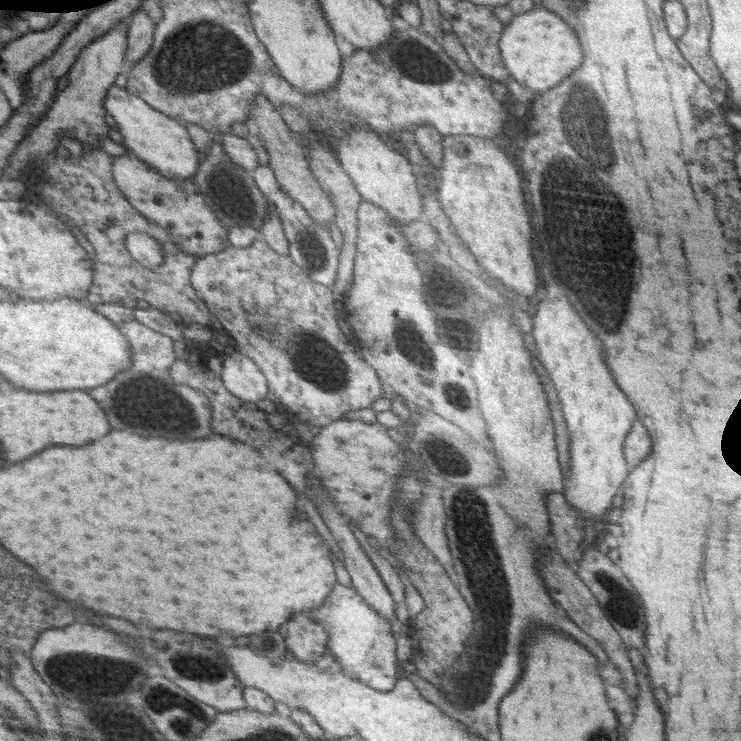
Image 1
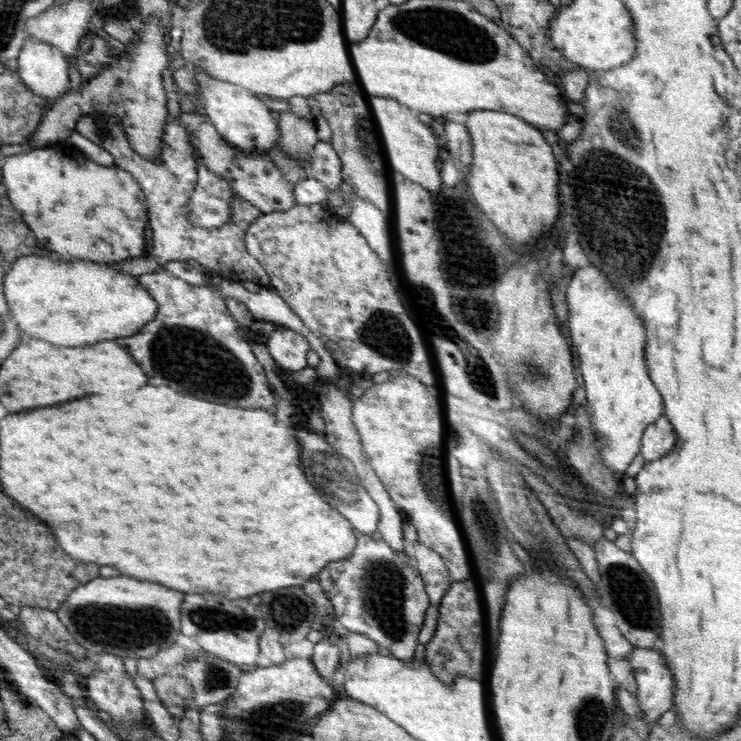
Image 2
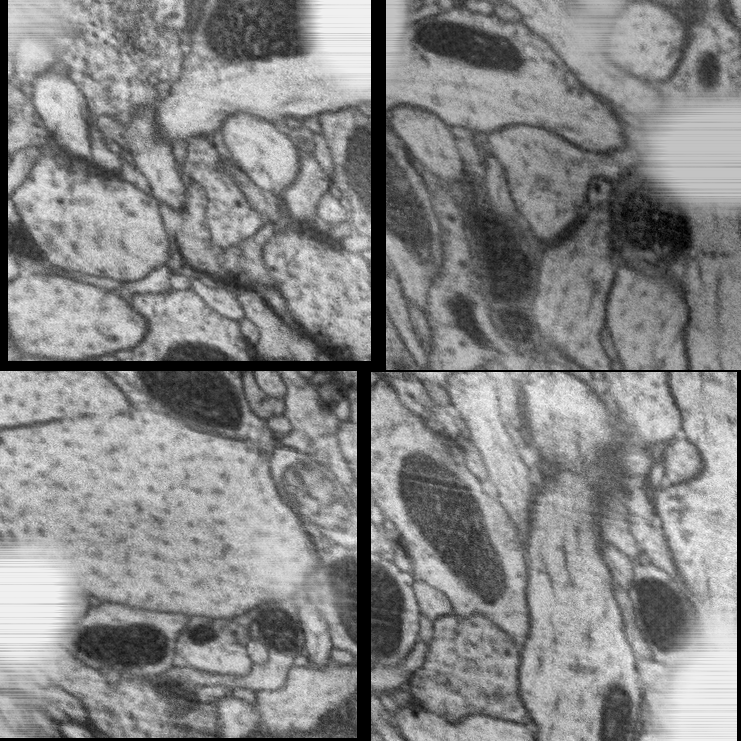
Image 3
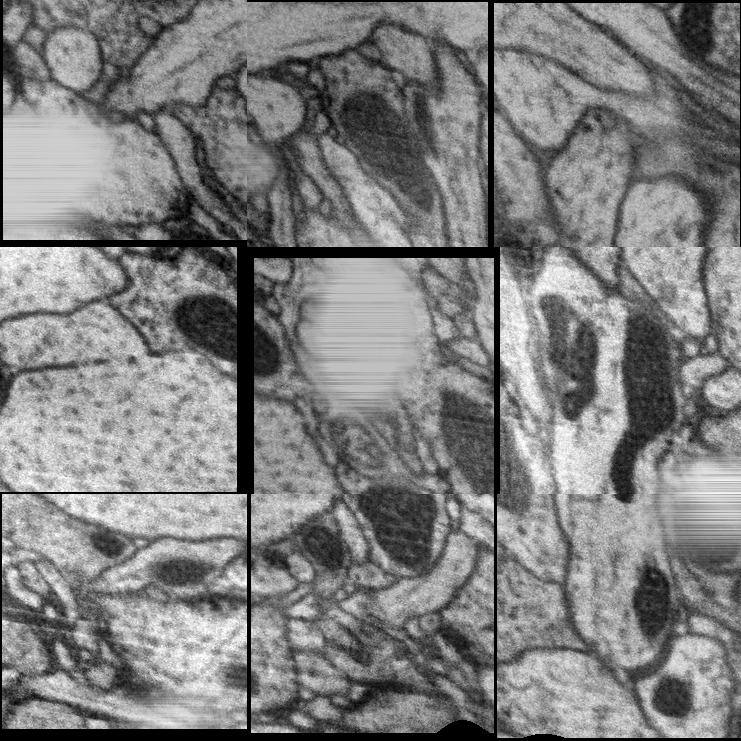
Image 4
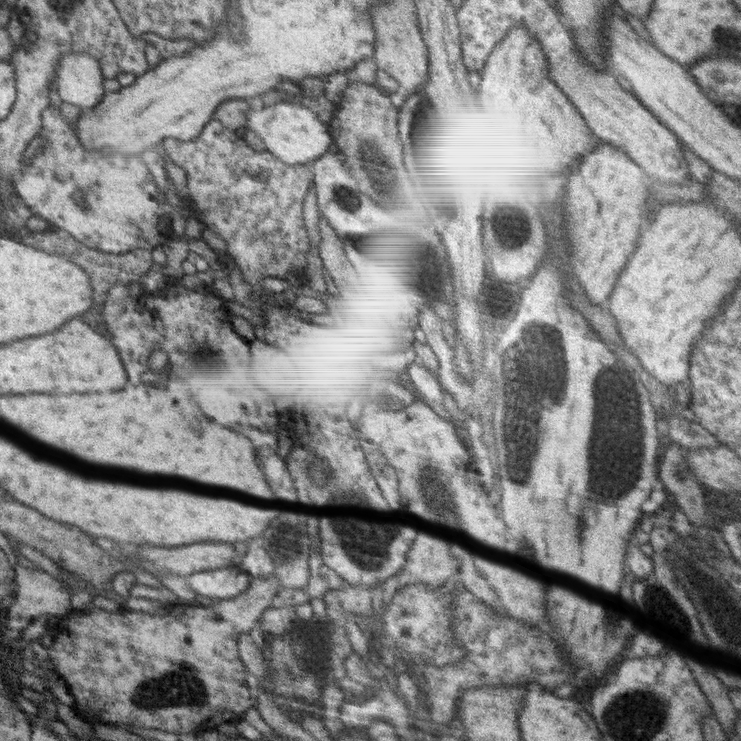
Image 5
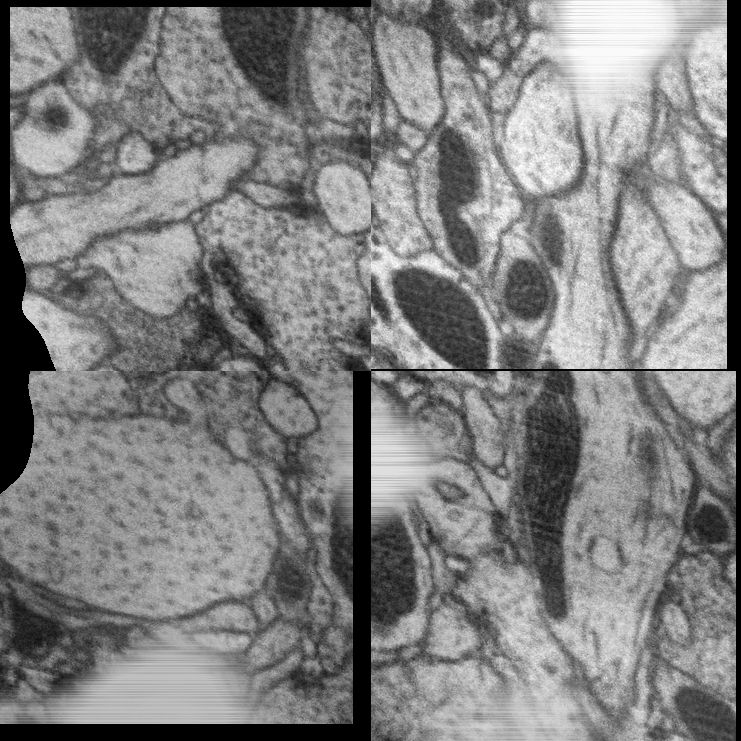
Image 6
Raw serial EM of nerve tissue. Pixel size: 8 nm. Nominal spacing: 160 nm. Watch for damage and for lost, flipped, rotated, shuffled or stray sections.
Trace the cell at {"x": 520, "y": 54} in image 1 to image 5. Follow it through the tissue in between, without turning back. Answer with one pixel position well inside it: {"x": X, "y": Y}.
{"x": 693, "y": 17}

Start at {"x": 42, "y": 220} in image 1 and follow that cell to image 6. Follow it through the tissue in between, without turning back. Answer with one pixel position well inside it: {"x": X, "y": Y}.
{"x": 159, "y": 271}

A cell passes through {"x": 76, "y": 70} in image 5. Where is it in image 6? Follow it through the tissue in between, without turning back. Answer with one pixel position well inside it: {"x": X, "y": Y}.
{"x": 135, "y": 156}

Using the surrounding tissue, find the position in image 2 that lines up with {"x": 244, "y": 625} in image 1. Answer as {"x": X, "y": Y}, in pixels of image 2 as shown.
{"x": 269, "y": 585}

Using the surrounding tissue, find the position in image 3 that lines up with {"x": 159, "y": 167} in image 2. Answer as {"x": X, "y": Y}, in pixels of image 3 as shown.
{"x": 164, "y": 181}

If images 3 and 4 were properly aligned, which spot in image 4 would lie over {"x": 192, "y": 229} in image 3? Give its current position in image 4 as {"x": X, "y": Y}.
{"x": 201, "y": 167}

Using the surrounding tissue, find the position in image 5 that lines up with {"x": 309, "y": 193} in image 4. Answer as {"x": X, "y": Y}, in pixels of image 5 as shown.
{"x": 306, "y": 223}

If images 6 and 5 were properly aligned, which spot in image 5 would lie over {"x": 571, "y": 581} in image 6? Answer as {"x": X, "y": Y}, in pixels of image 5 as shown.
{"x": 541, "y": 536}

